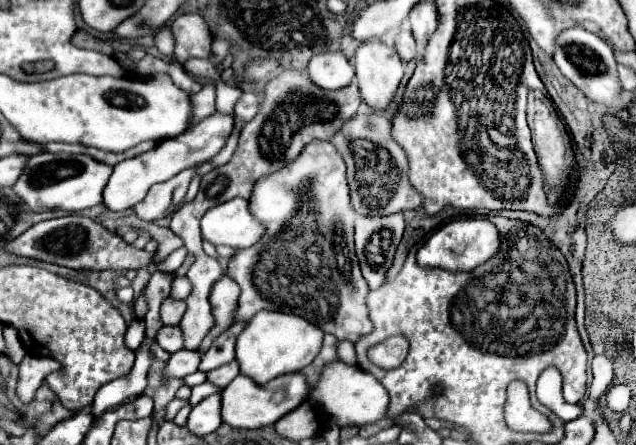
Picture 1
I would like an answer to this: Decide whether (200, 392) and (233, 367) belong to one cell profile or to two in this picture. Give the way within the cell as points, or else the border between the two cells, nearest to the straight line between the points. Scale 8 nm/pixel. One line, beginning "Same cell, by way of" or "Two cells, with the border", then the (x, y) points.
Two cells, with the border (206, 380), (209, 383), (211, 383), (211, 385), (215, 385), (215, 387), (218, 387), (222, 390)

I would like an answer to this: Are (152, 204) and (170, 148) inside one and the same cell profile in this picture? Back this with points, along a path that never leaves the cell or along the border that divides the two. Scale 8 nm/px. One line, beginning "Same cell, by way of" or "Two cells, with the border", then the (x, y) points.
Two cells, with the border (131, 211), (139, 201), (142, 201), (147, 196), (149, 189), (153, 185), (164, 183), (185, 169), (196, 168), (198, 164), (210, 162)

